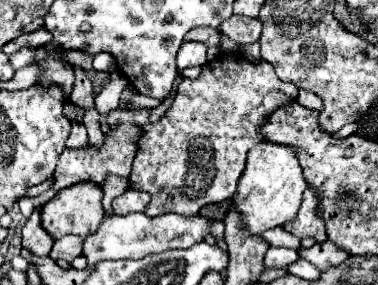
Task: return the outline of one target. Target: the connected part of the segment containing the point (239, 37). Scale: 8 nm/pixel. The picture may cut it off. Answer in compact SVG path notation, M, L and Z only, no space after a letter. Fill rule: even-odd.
M232 16L224 20L220 32L238 44L251 44L259 41L262 33L262 22L250 16Z

